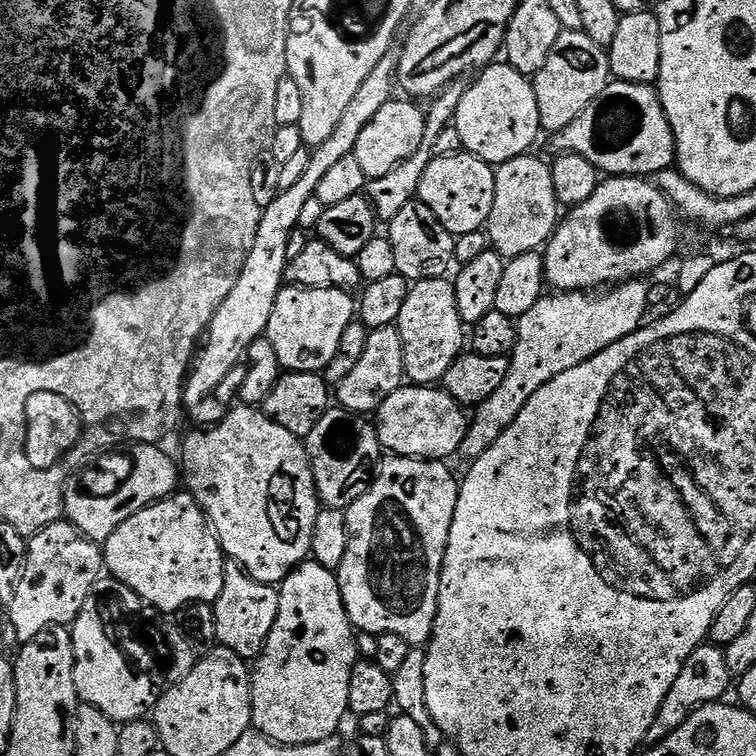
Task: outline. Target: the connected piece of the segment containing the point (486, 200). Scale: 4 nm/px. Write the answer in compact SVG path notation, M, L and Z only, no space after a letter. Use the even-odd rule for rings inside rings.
M461 150L452 156L435 157L426 166L426 174L422 174L420 179L418 198L430 206L430 210L434 210L434 218L438 218L438 222L457 237L474 234L487 225L494 206L495 185L496 168Z

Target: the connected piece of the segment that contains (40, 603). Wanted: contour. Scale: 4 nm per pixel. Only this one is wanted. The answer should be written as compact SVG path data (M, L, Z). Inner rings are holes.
M67 522L45 524L41 532L28 540L24 573L14 602L6 606L13 634L20 642L27 642L55 624L71 625L104 571L104 554L97 541L88 540Z

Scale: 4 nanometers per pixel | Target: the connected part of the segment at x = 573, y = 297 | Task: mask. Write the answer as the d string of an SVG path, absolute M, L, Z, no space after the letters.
M640 278L625 280L622 284L609 287L603 294L589 294L587 291L581 290L541 296L537 304L530 306L530 310L526 310L526 314L518 317L516 345L508 361L506 378L502 382L502 386L498 386L498 390L494 390L494 394L490 394L490 398L475 405L473 412L476 413L471 413L468 433L466 438L462 438L459 455L465 456L465 461L468 462L477 460L482 453L490 450L490 446L494 446L494 442L498 442L498 438L512 425L514 418L518 418L518 414L524 409L526 402L530 402L533 394L542 386L546 386L546 382L558 378L558 374L566 374L566 370L574 370L574 366L582 366L582 362L594 358L594 354L602 354L602 350L606 350L606 346L637 332L645 323L644 312L648 311L648 284Z

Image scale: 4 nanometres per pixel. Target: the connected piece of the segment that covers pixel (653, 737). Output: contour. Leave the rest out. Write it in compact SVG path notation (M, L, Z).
M711 642L701 644L694 650L694 654L690 654L690 658L686 658L682 674L678 674L674 686L670 686L670 694L666 694L666 702L662 702L654 726L650 726L644 744L651 746L662 743L671 732L678 730L678 726L682 726L682 722L686 722L686 718L690 718L692 712L696 712L706 704L723 701L731 684L733 687L734 678L726 666L723 647Z

